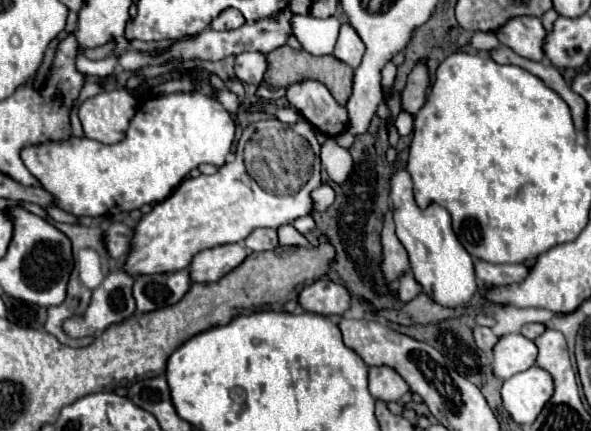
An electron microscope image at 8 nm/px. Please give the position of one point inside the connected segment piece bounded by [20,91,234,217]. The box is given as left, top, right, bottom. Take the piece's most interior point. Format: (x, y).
(171, 134)

